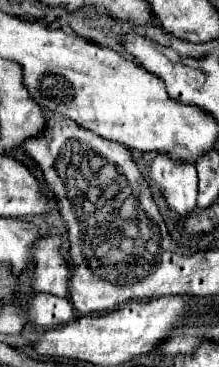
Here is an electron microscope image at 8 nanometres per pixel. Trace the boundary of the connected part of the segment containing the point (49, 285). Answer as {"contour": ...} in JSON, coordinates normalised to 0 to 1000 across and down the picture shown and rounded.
{"contour":[[[269,643],[178,649],[151,665],[151,703],[160,703],[151,785],[242,807],[306,807],[306,768],[324,736],[306,714],[279,703],[269,676],[279,676]]]}

